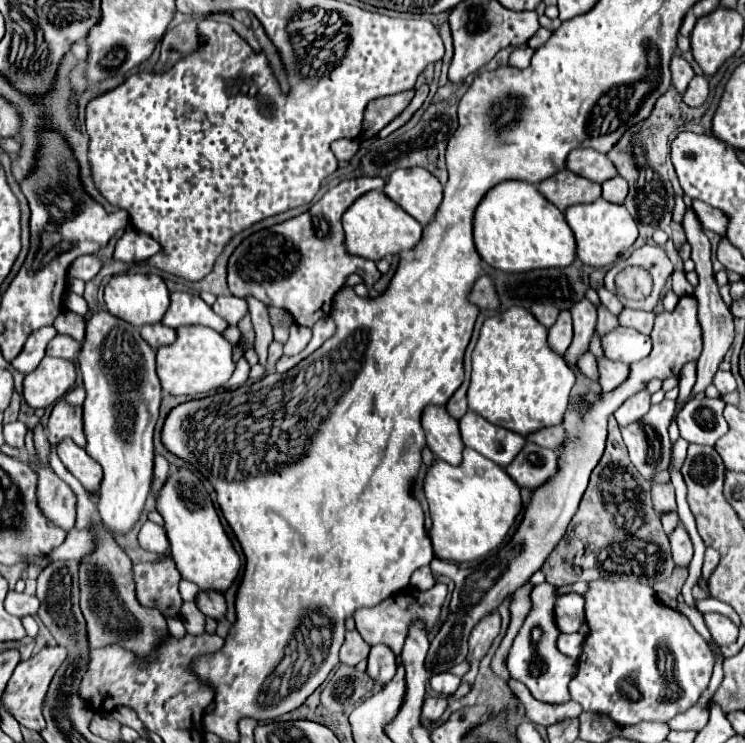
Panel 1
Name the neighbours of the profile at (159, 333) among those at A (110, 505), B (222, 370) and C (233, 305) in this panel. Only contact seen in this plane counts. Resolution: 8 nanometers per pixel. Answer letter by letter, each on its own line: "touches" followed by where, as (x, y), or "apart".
A: touches (146, 341)
B: touches (170, 343)
C: apart

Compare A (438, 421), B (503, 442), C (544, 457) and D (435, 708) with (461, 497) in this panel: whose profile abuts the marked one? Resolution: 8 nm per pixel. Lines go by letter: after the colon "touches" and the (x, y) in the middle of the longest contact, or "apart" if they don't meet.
A: touches (452, 464)
B: touches (485, 456)
C: touches (512, 478)
D: apart

